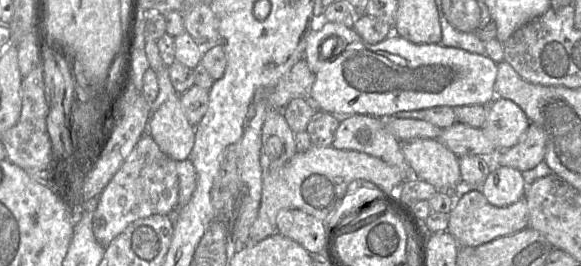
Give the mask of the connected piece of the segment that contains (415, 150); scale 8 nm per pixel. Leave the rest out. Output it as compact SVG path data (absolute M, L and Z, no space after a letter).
M437 139L403 141L401 151L414 178L432 184L439 192L454 192L460 187L459 157Z

